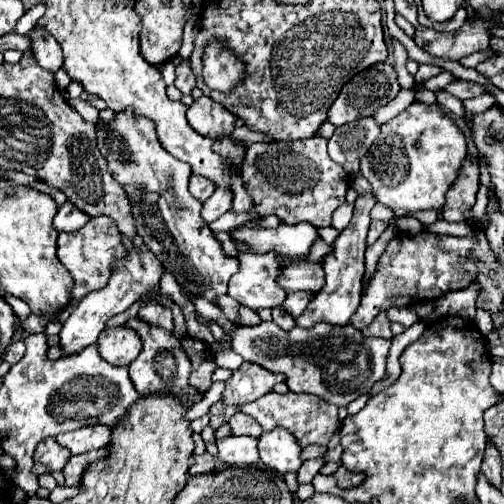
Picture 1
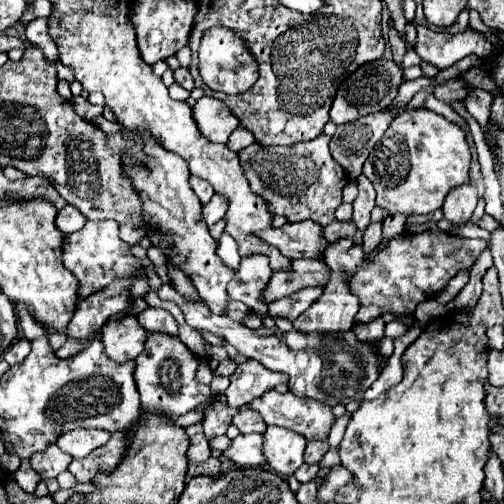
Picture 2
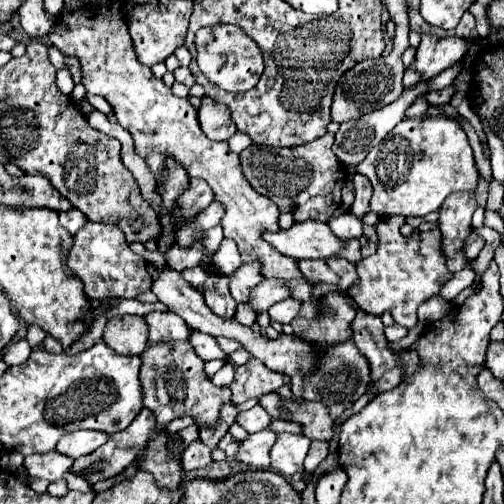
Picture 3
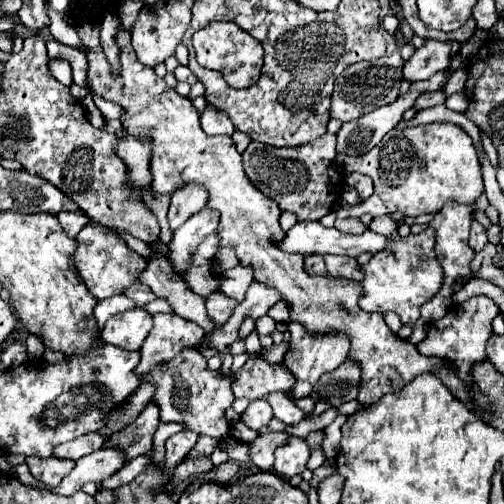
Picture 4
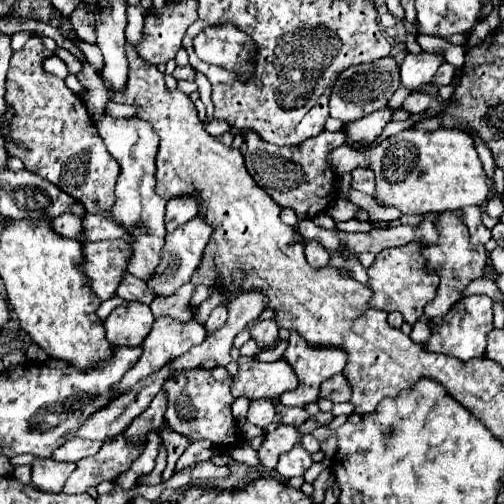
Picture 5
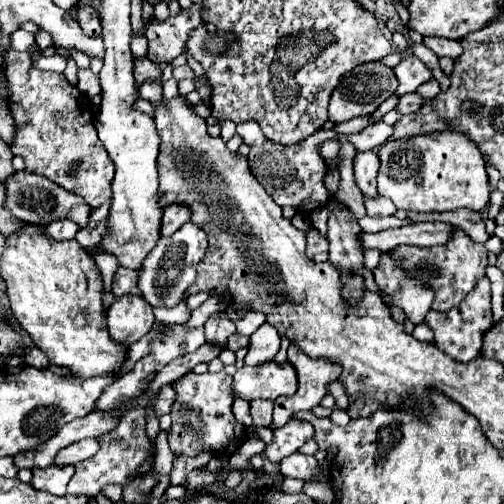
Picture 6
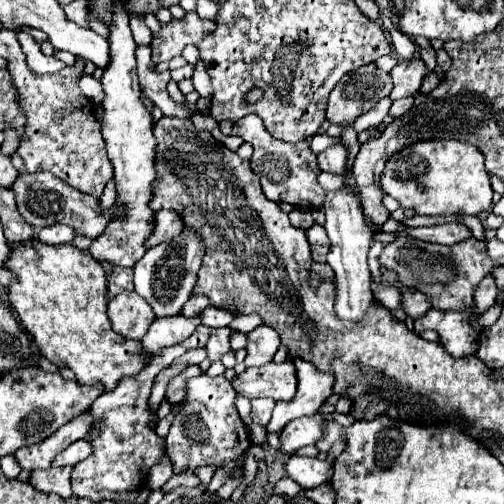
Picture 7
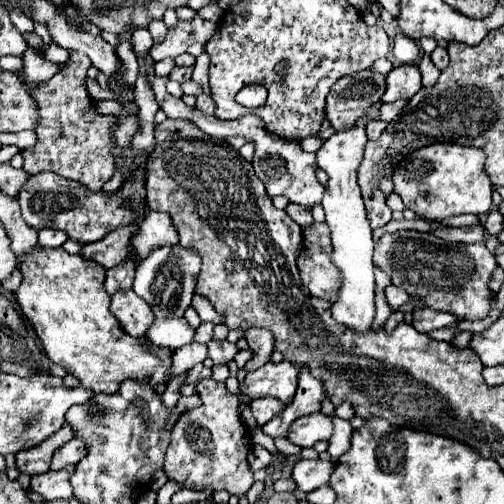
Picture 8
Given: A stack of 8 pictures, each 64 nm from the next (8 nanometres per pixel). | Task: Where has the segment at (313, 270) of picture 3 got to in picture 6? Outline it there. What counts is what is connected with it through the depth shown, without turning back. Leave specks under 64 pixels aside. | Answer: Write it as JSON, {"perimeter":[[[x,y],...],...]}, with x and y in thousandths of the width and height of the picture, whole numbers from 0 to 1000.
{"perimeter":[[[625,452],[607,462],[609,490],[607,504],[621,520],[637,522],[651,516],[653,480]]]}

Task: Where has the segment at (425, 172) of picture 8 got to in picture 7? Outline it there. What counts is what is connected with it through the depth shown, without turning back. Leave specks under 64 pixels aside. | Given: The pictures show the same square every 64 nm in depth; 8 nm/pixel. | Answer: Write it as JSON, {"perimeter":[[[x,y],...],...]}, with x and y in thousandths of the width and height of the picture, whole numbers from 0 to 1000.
{"perimeter":[[[837,278],[782,302],[754,349],[762,385],[794,401],[798,413],[817,413],[825,425],[960,425],[976,413],[972,349],[960,333],[956,302],[913,278]]]}

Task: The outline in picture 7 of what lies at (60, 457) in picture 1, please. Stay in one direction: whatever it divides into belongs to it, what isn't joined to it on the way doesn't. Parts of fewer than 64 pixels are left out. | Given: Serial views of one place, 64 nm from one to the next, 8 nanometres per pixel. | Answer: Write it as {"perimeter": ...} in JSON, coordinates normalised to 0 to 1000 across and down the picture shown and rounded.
{"perimeter":[[[143,925],[67,933],[63,948],[60,948],[60,960],[79,976],[107,976],[123,988],[135,988],[143,980],[139,940],[143,940]]]}

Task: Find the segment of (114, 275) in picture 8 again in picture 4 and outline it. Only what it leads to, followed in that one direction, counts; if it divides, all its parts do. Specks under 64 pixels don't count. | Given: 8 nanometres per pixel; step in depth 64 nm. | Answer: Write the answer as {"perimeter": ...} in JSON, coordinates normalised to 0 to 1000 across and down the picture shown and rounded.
{"perimeter":[[[266,563],[266,567],[258,567],[258,571],[246,579],[246,587],[262,591],[262,595],[270,599],[270,607],[290,607],[298,595],[306,595],[302,575],[298,575],[294,567],[286,567],[286,563]]]}

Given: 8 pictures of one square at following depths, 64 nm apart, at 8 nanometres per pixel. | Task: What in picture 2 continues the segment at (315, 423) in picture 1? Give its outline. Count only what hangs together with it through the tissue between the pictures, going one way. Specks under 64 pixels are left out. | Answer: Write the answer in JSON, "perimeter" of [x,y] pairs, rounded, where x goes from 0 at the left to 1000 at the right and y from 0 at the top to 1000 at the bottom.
{"perimeter":[[[536,774],[528,778],[524,786],[500,794],[492,802],[496,813],[508,813],[516,821],[516,829],[524,833],[524,841],[548,841],[548,845],[567,845],[599,865],[607,865],[609,875],[619,873],[647,873],[651,869],[651,857],[663,841],[663,821],[659,821],[659,810],[647,806],[647,802],[635,802],[631,794],[619,794],[619,790],[595,790],[595,786],[583,786],[579,778],[567,778],[567,782],[556,782],[548,774]]]}

